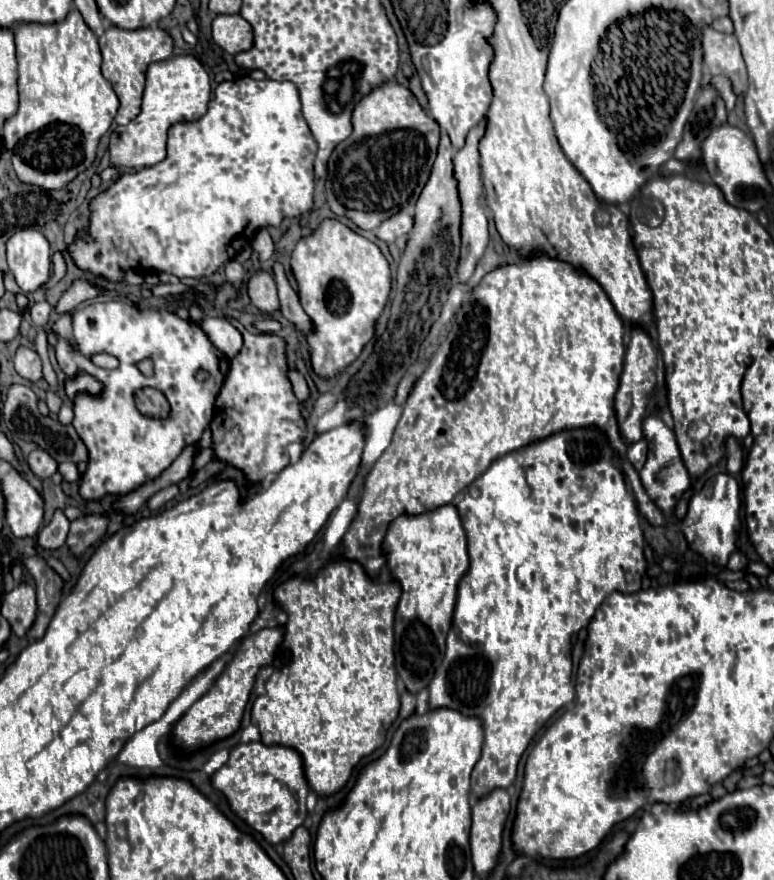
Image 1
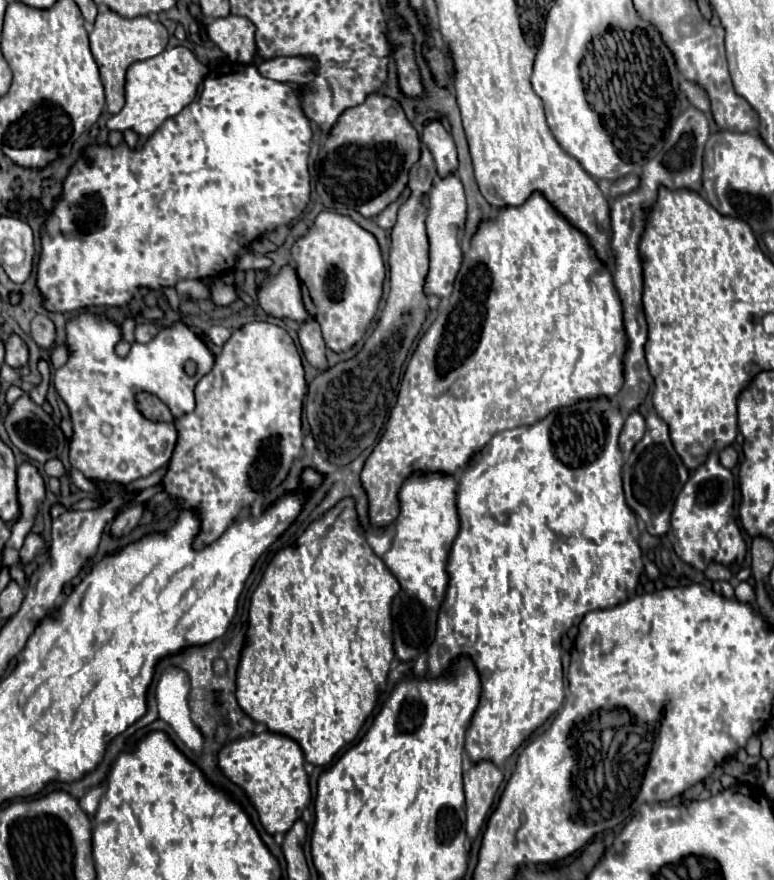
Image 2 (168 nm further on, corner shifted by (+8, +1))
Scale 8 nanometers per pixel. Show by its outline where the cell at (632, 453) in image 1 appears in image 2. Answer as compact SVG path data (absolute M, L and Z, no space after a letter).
M633 410L633 412L627 416L627 420L625 420L625 424L623 424L623 430L621 430L621 438L619 438L621 448L623 448L625 452L631 452L631 448L641 440L643 432L645 432L645 420L643 420L643 416L639 414L639 410Z

